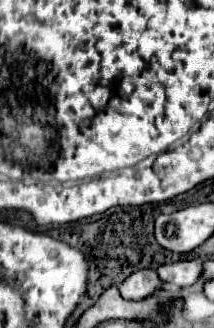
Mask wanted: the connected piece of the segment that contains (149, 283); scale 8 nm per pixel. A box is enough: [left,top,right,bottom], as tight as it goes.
[119,268,161,300]

